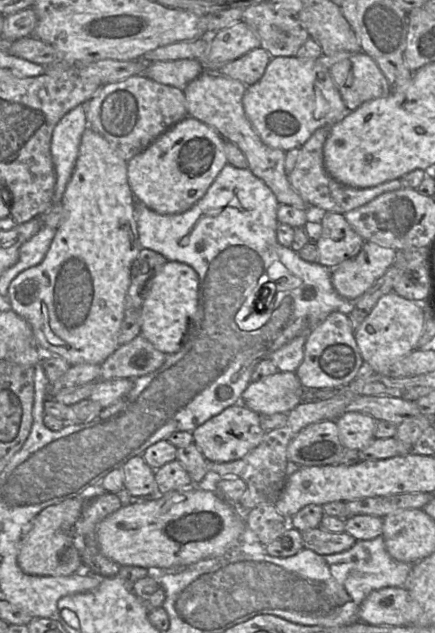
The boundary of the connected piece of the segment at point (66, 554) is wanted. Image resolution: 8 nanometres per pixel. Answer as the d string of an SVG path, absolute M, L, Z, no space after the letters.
M81 496L44 508L31 522L20 542L17 563L21 570L35 576L69 576L82 571L83 564L75 547L73 529L88 500Z

